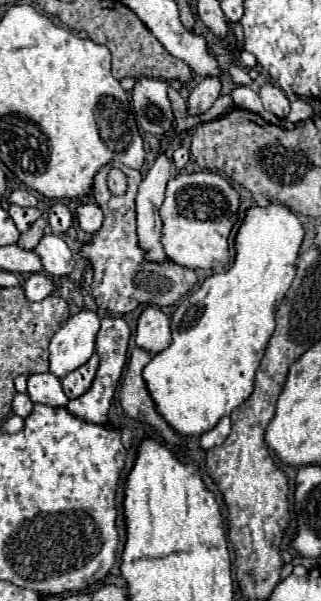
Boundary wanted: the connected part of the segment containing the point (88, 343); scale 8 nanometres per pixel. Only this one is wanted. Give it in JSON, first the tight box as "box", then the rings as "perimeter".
{"box":[49,310,99,378],"perimeter":[[[81,310],[71,316],[51,338],[49,372],[65,378],[83,366],[95,352],[95,336],[99,332],[99,316],[93,310]]]}

